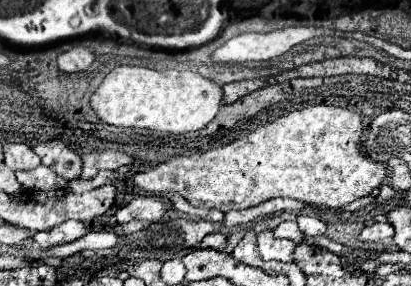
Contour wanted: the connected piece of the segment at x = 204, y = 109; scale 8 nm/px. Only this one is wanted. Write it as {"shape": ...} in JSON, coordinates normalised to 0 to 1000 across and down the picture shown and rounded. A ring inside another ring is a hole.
{"shape":[[[290,227],[280,234],[241,297],[241,311],[221,339],[221,374],[241,402],[246,423],[285,437],[285,444],[348,444],[397,465],[455,465],[494,451],[533,388],[543,353],[543,304],[474,248],[431,248],[431,241],[363,241],[338,227]]]}

